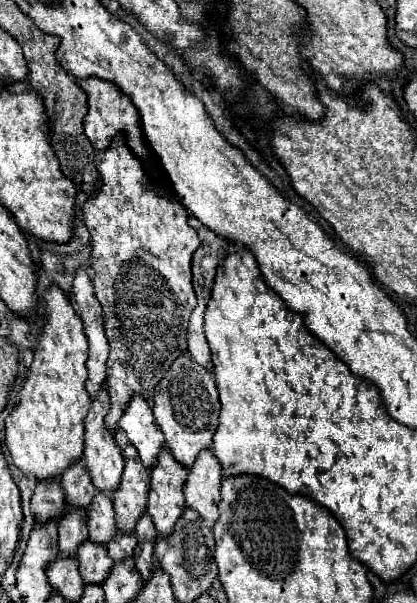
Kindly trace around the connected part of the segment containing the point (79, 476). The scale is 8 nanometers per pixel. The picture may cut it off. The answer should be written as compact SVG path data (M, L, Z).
M81 461L71 465L71 469L63 473L61 487L65 491L67 505L73 509L87 509L97 495L97 489L91 485L91 477Z

